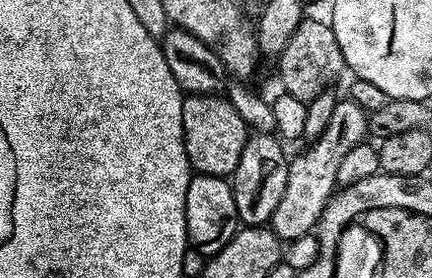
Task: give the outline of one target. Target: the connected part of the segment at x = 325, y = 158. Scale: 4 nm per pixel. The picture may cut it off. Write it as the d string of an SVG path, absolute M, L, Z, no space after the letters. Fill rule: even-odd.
M351 99L337 100L334 115L330 115L330 123L326 123L326 131L322 131L318 140L311 142L305 153L291 158L282 199L270 220L270 228L277 237L291 243L319 226L324 208L337 192L336 176L343 157L354 147L365 144L369 133L370 117L365 109Z

